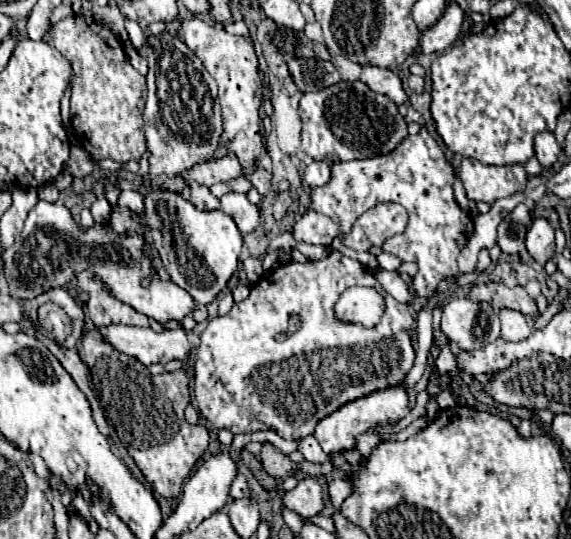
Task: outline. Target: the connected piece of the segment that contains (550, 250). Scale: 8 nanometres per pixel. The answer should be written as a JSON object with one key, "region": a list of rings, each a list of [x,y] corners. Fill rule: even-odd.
{"region":[[[541,215],[533,217],[533,223],[529,225],[529,231],[525,235],[525,245],[531,257],[541,265],[555,255],[553,227],[545,219],[541,219]]]}

